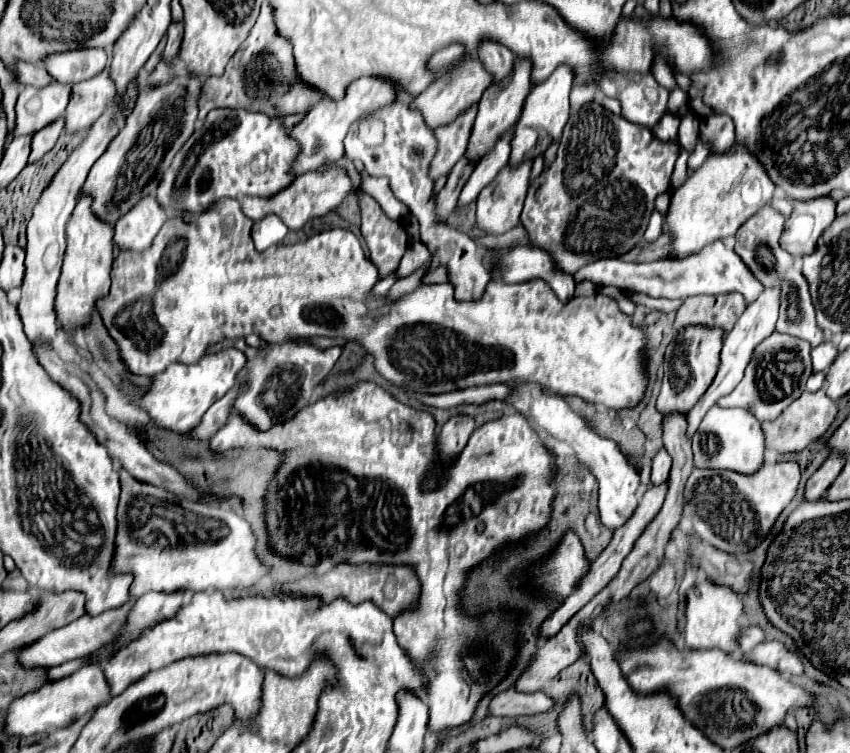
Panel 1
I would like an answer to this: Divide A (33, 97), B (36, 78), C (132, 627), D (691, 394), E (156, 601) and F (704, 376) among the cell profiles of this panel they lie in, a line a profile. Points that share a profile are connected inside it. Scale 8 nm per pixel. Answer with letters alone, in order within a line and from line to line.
A
B
C E
D F

